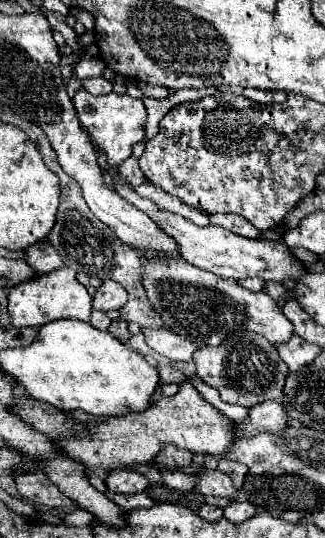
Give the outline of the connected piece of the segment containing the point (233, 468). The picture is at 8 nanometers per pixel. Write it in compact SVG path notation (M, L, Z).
M219 459L219 465L217 467L219 467L219 471L227 473L233 479L233 483L235 483L237 489L241 489L243 477L247 473L247 467L243 463L237 463L237 461L231 461L231 459Z

